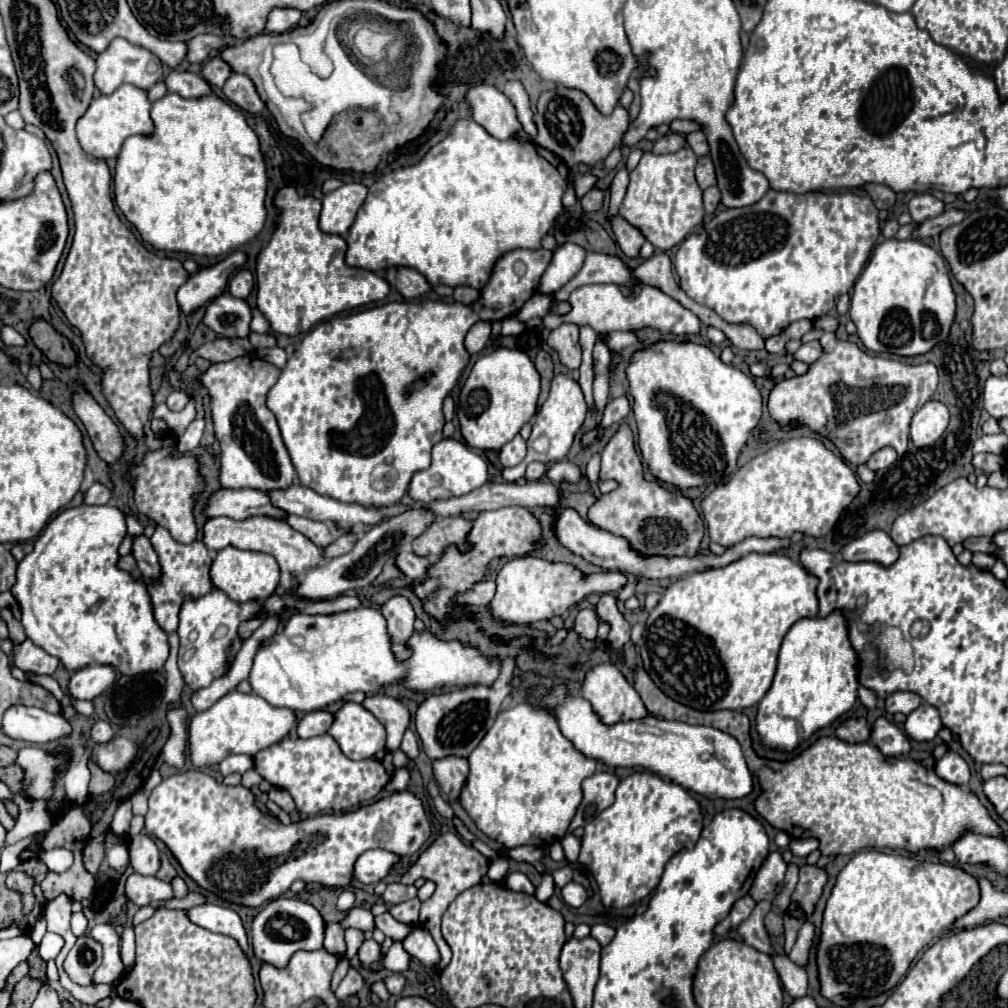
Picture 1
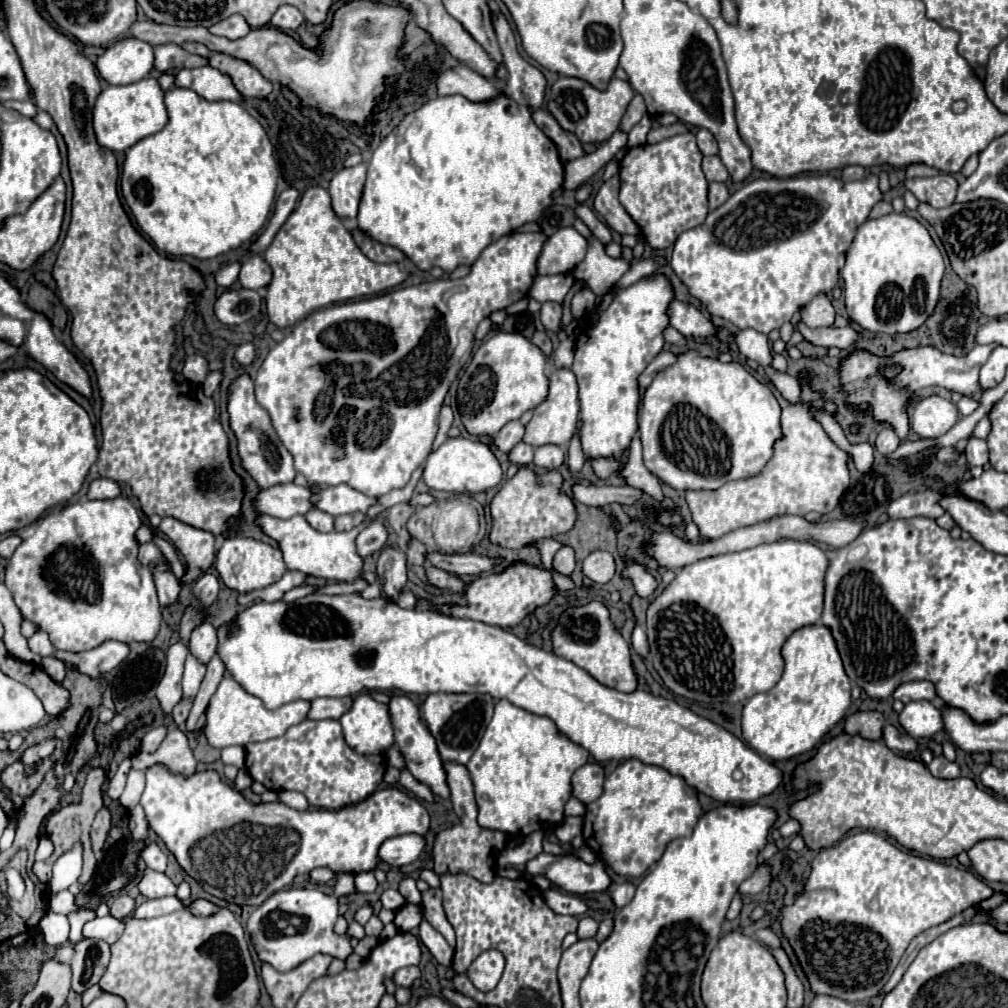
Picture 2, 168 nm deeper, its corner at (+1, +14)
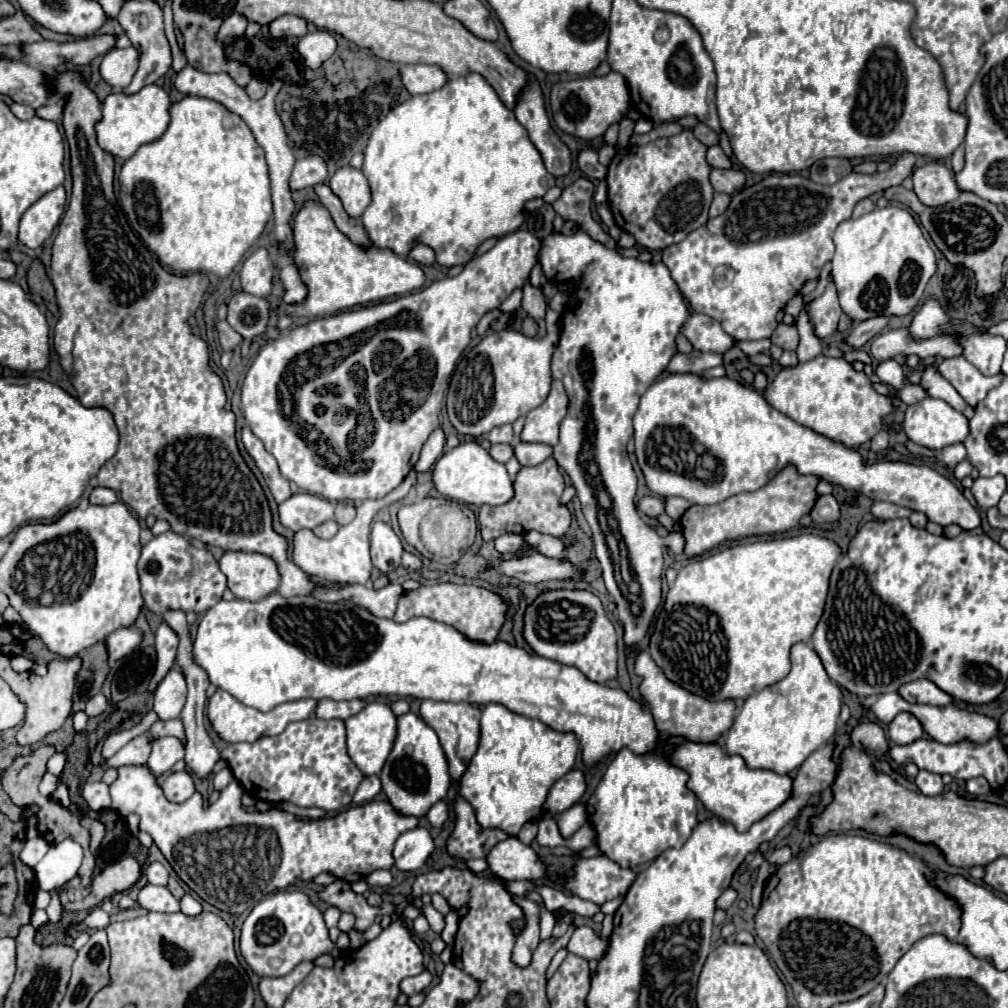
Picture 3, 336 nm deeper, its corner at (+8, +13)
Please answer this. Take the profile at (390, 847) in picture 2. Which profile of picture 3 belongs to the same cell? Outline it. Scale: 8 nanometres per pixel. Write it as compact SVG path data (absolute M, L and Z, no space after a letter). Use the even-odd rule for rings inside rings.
M415 827L403 833L393 849L395 867L401 871L415 871L425 865L429 855L433 853L435 843L425 827Z

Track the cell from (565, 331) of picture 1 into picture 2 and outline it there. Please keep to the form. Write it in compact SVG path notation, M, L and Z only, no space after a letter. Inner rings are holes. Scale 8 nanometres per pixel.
M542 304L540 320L546 330L560 332L562 330L562 306L560 304Z

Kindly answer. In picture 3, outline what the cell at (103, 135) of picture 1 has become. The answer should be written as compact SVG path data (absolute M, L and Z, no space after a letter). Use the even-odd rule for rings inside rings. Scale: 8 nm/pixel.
M147 85L131 97L123 93L109 95L103 103L103 119L97 123L97 141L101 149L105 149L115 157L129 159L141 145L157 141L167 131L169 107L171 107L169 95L157 85Z

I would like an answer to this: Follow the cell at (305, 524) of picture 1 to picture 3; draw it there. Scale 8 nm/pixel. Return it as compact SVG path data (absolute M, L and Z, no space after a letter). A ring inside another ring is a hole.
M327 521L327 523L323 523L323 525L319 525L319 527L313 529L313 533L315 533L317 537L321 537L321 539L331 539L337 531L339 531L337 521Z

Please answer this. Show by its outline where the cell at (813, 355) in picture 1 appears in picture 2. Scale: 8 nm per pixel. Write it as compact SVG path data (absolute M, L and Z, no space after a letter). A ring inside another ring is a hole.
M800 324L800 332L802 332L806 342L810 342L814 346L826 346L826 348L838 346L838 348L844 350L844 348L852 346L858 340L858 334L850 326L846 326L846 328L816 328L816 330L812 330L812 328Z

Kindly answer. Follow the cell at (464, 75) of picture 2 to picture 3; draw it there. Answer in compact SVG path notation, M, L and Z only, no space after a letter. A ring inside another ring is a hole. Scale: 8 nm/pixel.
M403 65L399 67L399 77L411 95L431 93L431 89L447 83L447 75L435 65Z

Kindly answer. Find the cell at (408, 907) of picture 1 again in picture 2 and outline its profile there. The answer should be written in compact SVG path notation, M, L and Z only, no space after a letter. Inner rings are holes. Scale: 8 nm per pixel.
M384 890L380 900L382 900L382 906L388 910L398 910L398 908L402 908L402 904L406 904L404 896L398 890Z

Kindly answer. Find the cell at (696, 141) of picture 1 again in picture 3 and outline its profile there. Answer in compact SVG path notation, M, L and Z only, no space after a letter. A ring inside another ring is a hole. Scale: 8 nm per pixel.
M719 145L709 147L709 151L707 151L707 161L709 161L709 165L715 167L715 169L731 169L731 165L733 165L729 157L725 159L725 153L723 153L723 149L721 149Z

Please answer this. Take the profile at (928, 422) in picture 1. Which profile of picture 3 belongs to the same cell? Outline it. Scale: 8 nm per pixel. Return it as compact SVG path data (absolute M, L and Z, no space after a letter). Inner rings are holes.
M927 397L907 407L903 431L915 445L941 451L967 439L969 421L945 401Z

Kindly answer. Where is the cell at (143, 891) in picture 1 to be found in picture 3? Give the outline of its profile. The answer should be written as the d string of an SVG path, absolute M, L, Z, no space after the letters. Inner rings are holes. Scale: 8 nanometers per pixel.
M157 885L143 887L137 901L143 909L155 911L155 913L177 913L179 911L179 901L169 893L169 889L163 889Z

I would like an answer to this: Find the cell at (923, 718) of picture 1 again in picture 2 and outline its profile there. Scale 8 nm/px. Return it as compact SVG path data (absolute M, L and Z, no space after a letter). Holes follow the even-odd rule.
M928 700L906 704L900 712L900 724L912 738L932 738L944 730L942 712Z

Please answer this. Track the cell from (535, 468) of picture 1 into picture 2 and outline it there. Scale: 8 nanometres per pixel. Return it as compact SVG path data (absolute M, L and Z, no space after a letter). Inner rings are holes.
M520 442L520 444L516 444L516 446L510 450L508 458L510 458L510 462L516 462L516 464L520 464L520 466L528 466L528 464L532 464L532 460L534 460L534 448L528 446L528 444L524 444L524 442Z

